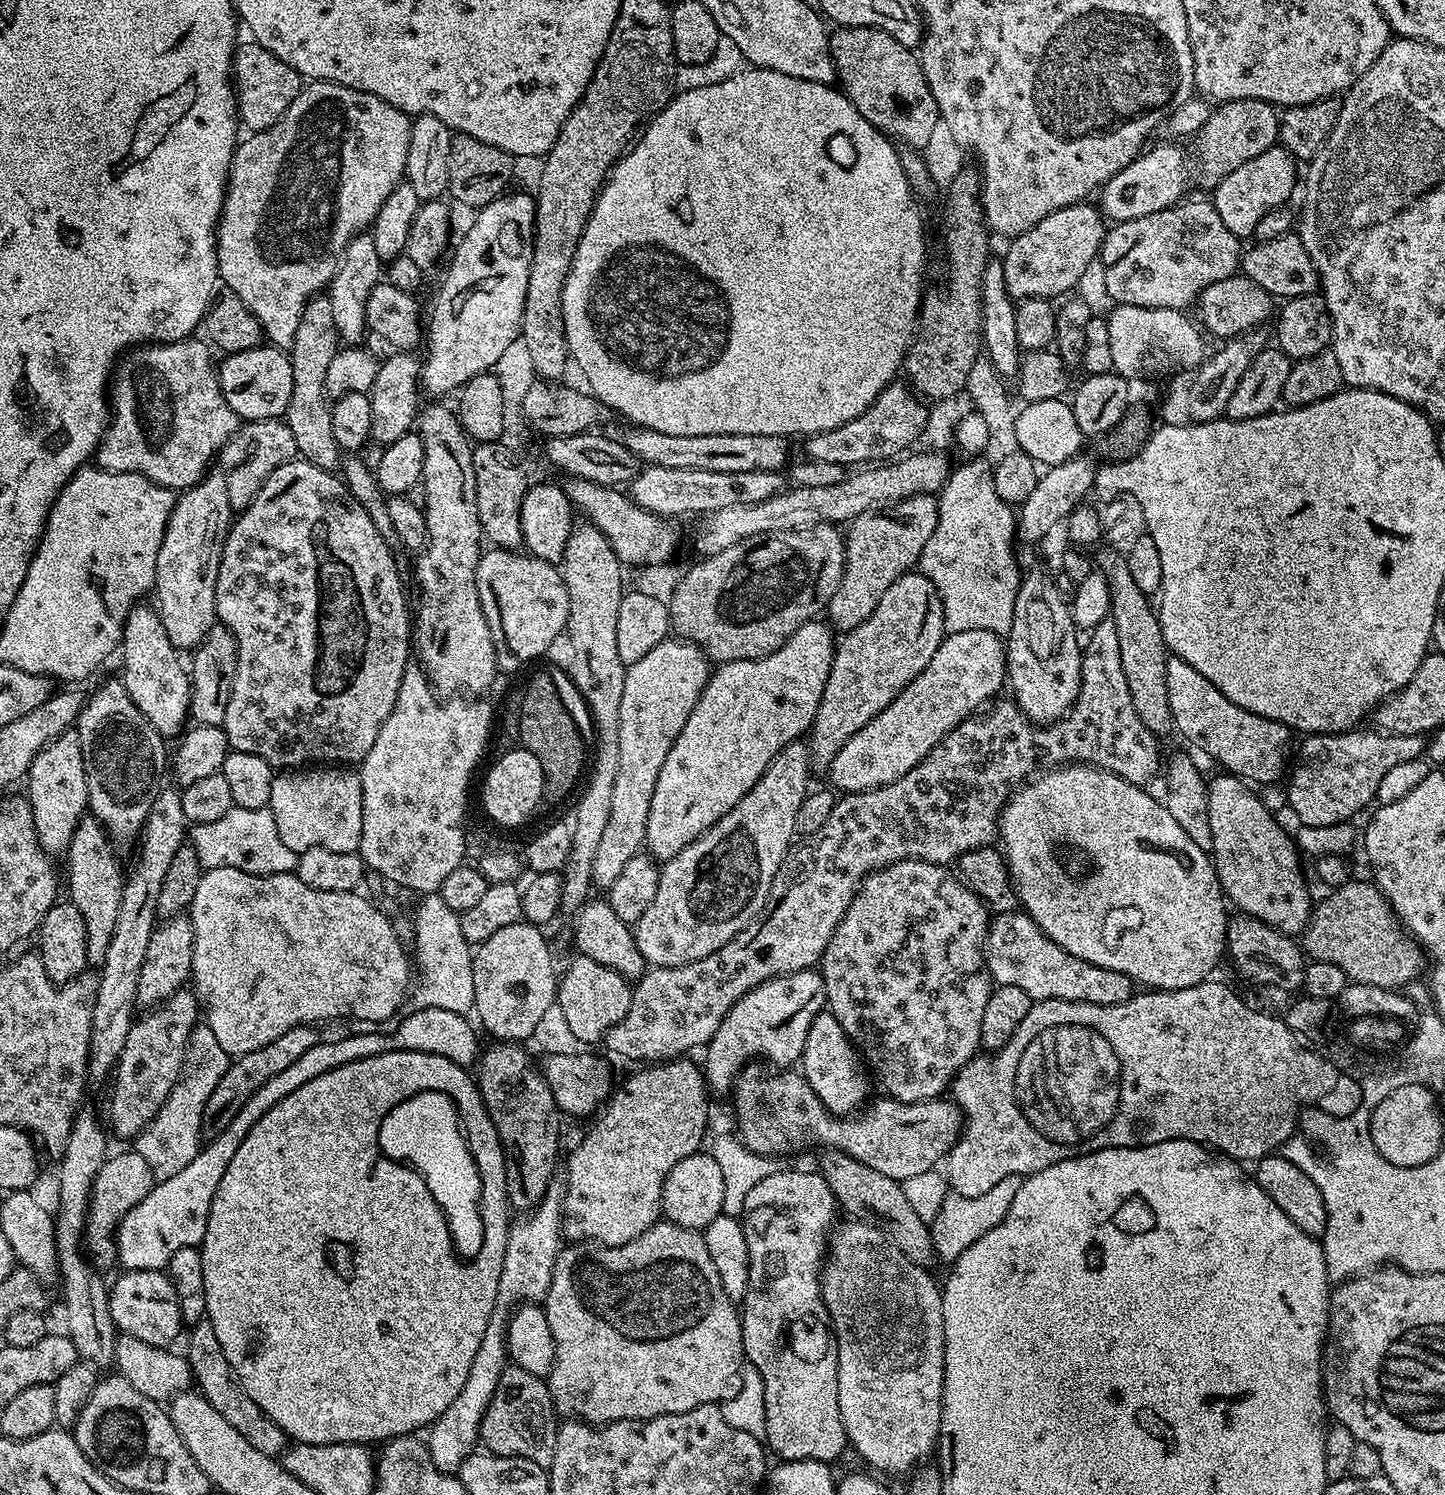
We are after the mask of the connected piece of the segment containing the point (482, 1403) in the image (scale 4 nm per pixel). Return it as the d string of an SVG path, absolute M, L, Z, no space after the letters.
M553 1182L546 1190L539 1206L531 1209L520 1221L514 1223L508 1229L506 1237L506 1258L502 1262L502 1278L498 1282L498 1298L496 1309L490 1314L490 1322L486 1322L486 1334L482 1334L482 1346L476 1348L474 1362L470 1362L466 1382L460 1384L458 1398L450 1402L450 1406L444 1409L441 1416L436 1417L430 1425L430 1431L426 1436L428 1453L436 1468L449 1474L455 1473L461 1462L466 1457L477 1451L480 1440L480 1423L486 1414L486 1406L490 1406L490 1398L494 1398L494 1390L498 1390L498 1382L502 1378L504 1369L509 1367L508 1358L508 1317L510 1313L522 1304L540 1304L550 1290L550 1282L554 1274L556 1260L560 1256L562 1247L562 1217L564 1215L564 1186L563 1183Z

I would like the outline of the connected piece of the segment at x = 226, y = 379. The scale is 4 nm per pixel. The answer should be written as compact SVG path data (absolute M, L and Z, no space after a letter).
M259 346L245 352L227 353L223 359L224 361L219 361L216 377L230 410L234 410L241 421L274 420L287 413L292 393L292 362L287 351L275 346Z

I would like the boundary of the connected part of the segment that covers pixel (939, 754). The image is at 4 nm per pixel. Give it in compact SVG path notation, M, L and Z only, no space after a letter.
M1110 618L1104 620L1096 628L1091 629L1089 636L1092 637L1089 638L1088 644L1086 640L1080 657L1080 689L1078 690L1078 698L1072 703L1071 710L1064 715L1062 720L1055 720L1052 724L1033 724L1029 720L1028 715L1016 704L1015 699L997 699L991 706L968 716L954 730L950 730L950 734L946 734L946 738L942 738L942 742L938 742L938 746L934 746L934 750L930 750L930 754L926 754L926 758L922 758L922 762L918 762L918 766L914 766L914 770L902 774L902 778L898 778L881 788L871 788L868 792L849 792L841 795L836 801L834 810L830 810L830 818L826 818L826 823L823 824L822 830L818 830L813 836L803 837L795 847L785 854L782 866L778 866L778 874L774 874L774 882L770 886L770 894L768 895L768 901L764 904L762 915L749 922L734 938L730 938L730 942L726 942L726 946L714 950L714 954L706 954L706 958L698 958L698 962L690 962L689 964L674 966L673 968L649 967L644 975L635 981L630 1010L626 1014L626 1018L622 1018L622 1022L618 1022L618 1026L610 1028L608 1033L604 1035L603 1047L608 1047L614 1055L621 1056L624 1060L644 1060L640 1062L675 1060L691 1053L688 1052L691 1048L703 1049L707 1045L708 1039L714 1034L714 1030L718 1030L718 1026L722 1026L722 1018L726 1018L726 1014L730 1014L730 1010L734 1006L734 1002L738 1002L738 998L742 998L747 992L754 990L758 985L770 978L785 976L791 972L807 972L819 965L820 957L824 955L834 930L840 924L840 919L844 917L850 902L856 897L860 884L871 872L878 872L882 868L888 868L899 860L925 860L931 864L948 866L953 862L959 861L960 856L970 850L978 850L979 848L995 845L1000 834L1000 814L1004 810L1004 805L1007 804L1012 797L1012 793L1017 788L1021 787L1029 777L1039 773L1041 770L1051 770L1066 764L1079 762L1081 764L1092 764L1096 768L1106 770L1110 774L1118 774L1118 778L1122 778L1131 784L1151 785L1150 782L1155 778L1156 771L1159 773L1162 768L1162 758L1160 762L1161 741L1150 730L1146 730L1146 722L1142 722L1142 718L1138 718L1138 710L1134 710L1134 702L1130 698L1130 686L1126 684L1126 677L1122 672L1121 651L1118 650L1118 637L1115 634L1114 622Z

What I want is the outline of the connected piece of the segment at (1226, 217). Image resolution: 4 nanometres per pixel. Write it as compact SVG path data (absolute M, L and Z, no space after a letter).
M1274 146L1258 154L1258 158L1250 158L1250 162L1242 162L1242 166L1234 170L1234 174L1230 174L1216 185L1214 203L1222 222L1226 222L1226 230L1241 238L1251 237L1256 231L1258 218L1262 218L1266 210L1287 205L1292 191L1295 188L1297 191L1298 188L1296 167L1298 161L1295 156L1291 156L1285 148Z

